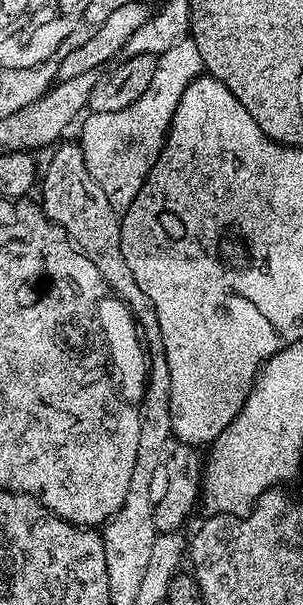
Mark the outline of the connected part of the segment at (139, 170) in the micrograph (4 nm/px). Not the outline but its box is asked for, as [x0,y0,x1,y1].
[78,36,204,212]

